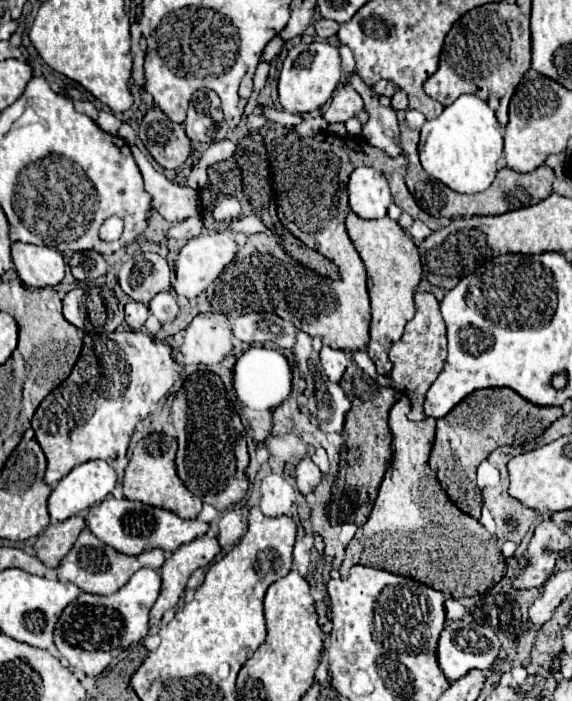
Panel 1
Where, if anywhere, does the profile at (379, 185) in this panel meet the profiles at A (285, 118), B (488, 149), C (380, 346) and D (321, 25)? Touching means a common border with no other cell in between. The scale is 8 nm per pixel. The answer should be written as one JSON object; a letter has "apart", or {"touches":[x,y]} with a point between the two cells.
{"A":"apart","B":"apart","C":{"touches":[365,217]},"D":"apart"}

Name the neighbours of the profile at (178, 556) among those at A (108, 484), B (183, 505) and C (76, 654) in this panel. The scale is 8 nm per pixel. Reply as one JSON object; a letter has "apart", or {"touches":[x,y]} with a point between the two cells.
{"A":"apart","B":"apart","C":{"touches":[157,596]}}

